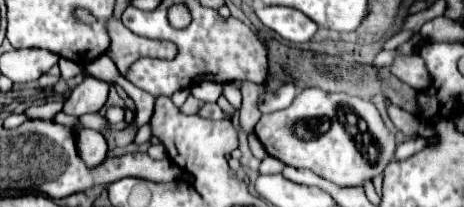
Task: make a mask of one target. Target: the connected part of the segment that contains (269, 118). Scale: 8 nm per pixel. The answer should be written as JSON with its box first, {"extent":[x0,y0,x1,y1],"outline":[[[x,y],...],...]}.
{"extent":[256,87,396,187],"outline":[[[310,87],[298,93],[290,107],[262,115],[256,125],[256,137],[260,139],[268,155],[280,159],[290,167],[310,169],[312,173],[340,187],[362,187],[364,181],[372,181],[376,175],[382,175],[396,153],[396,133],[386,125],[382,113],[372,101],[348,93],[328,93],[318,87]]]}

